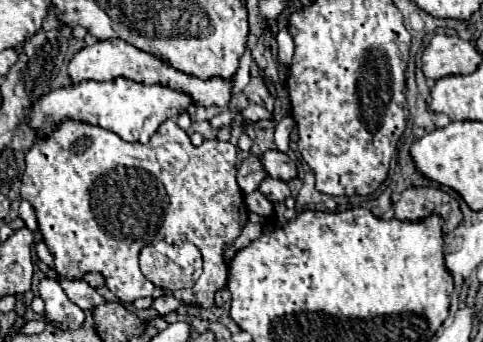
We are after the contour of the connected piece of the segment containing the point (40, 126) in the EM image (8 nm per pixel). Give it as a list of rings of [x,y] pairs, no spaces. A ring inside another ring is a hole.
[[[115,78],[111,82],[83,80],[79,84],[63,86],[39,96],[27,110],[25,122],[39,138],[51,136],[53,130],[63,120],[81,120],[85,124],[111,130],[117,136],[121,136],[125,142],[147,144],[149,138],[159,128],[159,124],[163,124],[173,116],[179,116],[189,108],[189,104],[193,104],[193,100],[187,94],[171,90],[169,86],[161,86],[161,84],[147,86],[147,84],[131,82],[127,78]]]

